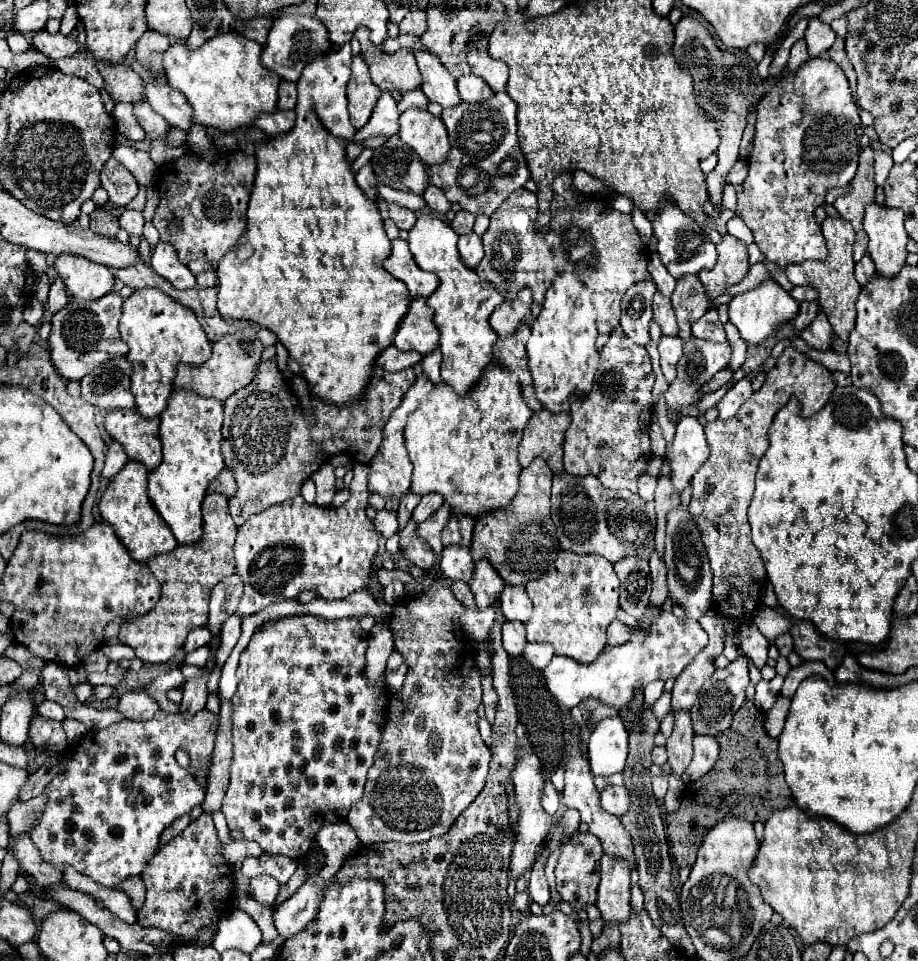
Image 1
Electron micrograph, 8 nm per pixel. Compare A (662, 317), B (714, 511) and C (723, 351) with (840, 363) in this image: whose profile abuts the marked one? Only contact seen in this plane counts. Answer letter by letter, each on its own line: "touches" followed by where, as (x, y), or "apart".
A: apart
B: touches (818, 362)
C: apart

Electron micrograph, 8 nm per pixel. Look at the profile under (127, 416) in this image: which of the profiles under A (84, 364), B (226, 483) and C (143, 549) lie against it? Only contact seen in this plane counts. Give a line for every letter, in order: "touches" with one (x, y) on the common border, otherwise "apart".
A: apart
B: apart
C: touches (141, 464)

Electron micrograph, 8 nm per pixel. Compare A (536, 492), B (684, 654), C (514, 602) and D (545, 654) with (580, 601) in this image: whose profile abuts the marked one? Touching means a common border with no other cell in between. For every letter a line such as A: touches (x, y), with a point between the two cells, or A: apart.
A: touches (547, 571)
B: touches (580, 662)
C: touches (531, 602)
D: touches (546, 643)

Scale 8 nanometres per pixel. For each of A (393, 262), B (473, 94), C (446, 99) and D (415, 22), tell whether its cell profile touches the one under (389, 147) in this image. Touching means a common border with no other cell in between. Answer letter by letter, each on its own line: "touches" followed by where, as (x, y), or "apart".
A: apart
B: apart
C: apart
D: apart

